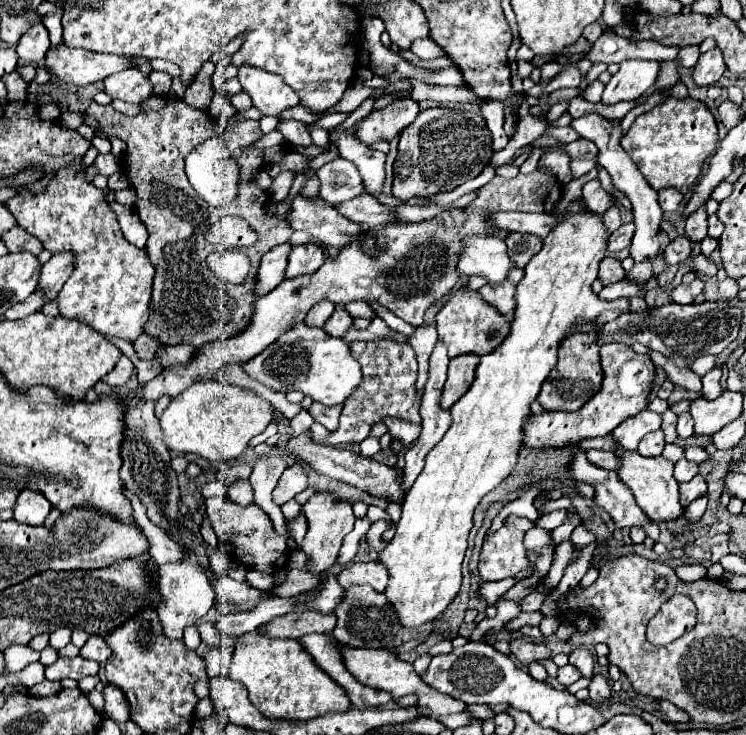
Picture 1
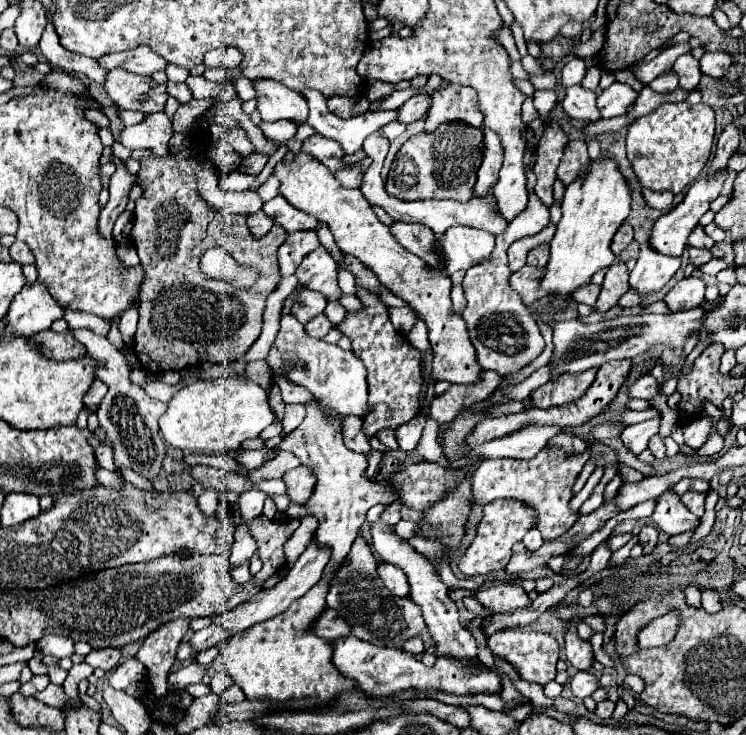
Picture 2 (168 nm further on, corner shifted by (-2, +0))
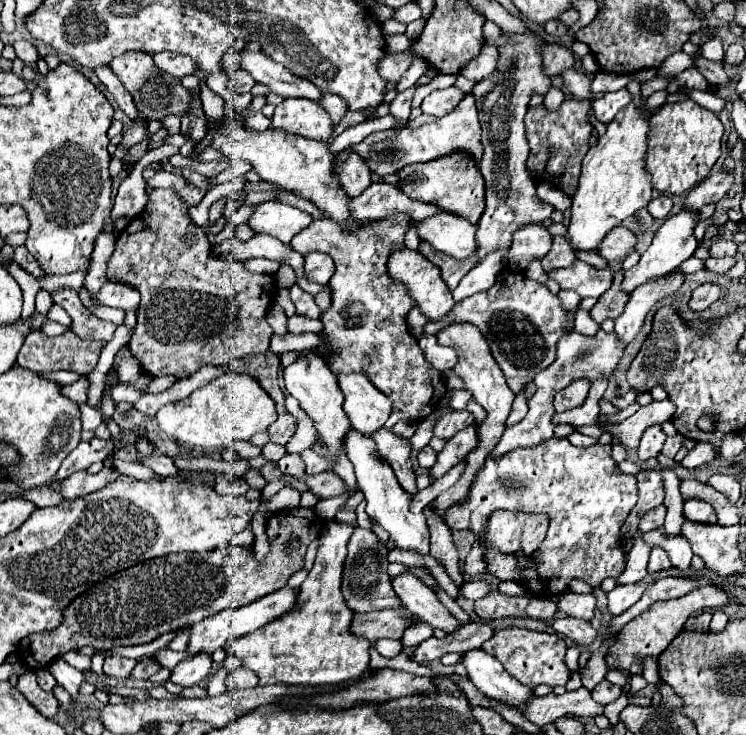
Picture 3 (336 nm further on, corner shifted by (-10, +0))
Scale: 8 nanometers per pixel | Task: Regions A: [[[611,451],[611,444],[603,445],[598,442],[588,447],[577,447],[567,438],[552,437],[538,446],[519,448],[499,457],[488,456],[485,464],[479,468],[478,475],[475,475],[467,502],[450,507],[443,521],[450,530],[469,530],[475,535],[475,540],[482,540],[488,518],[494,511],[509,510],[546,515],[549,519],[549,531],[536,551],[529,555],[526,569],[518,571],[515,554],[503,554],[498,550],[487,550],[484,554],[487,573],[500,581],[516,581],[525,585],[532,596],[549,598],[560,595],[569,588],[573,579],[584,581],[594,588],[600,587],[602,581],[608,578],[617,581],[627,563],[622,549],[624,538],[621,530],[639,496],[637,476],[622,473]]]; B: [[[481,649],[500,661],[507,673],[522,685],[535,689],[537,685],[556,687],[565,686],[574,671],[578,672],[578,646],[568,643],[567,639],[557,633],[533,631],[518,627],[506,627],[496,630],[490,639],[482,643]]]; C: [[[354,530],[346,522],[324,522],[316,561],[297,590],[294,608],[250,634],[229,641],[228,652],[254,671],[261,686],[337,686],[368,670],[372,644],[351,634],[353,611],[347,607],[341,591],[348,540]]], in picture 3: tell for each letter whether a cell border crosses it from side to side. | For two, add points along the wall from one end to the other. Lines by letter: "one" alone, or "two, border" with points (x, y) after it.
A: one
B: two, border (568, 644), (564, 659), (565, 664), (572, 672)
C: one

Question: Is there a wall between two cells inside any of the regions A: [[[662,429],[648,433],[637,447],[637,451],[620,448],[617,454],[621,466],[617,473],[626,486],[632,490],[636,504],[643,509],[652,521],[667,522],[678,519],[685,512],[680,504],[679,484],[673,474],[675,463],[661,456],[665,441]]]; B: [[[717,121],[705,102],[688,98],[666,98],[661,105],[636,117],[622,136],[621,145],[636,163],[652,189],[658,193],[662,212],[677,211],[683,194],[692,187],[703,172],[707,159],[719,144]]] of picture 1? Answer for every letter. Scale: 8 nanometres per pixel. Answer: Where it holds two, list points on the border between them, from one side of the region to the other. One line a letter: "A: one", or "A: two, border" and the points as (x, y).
A: two, border (637, 452), (643, 456), (660, 456)
B: two, border (657, 192), (661, 188), (671, 186), (683, 193)

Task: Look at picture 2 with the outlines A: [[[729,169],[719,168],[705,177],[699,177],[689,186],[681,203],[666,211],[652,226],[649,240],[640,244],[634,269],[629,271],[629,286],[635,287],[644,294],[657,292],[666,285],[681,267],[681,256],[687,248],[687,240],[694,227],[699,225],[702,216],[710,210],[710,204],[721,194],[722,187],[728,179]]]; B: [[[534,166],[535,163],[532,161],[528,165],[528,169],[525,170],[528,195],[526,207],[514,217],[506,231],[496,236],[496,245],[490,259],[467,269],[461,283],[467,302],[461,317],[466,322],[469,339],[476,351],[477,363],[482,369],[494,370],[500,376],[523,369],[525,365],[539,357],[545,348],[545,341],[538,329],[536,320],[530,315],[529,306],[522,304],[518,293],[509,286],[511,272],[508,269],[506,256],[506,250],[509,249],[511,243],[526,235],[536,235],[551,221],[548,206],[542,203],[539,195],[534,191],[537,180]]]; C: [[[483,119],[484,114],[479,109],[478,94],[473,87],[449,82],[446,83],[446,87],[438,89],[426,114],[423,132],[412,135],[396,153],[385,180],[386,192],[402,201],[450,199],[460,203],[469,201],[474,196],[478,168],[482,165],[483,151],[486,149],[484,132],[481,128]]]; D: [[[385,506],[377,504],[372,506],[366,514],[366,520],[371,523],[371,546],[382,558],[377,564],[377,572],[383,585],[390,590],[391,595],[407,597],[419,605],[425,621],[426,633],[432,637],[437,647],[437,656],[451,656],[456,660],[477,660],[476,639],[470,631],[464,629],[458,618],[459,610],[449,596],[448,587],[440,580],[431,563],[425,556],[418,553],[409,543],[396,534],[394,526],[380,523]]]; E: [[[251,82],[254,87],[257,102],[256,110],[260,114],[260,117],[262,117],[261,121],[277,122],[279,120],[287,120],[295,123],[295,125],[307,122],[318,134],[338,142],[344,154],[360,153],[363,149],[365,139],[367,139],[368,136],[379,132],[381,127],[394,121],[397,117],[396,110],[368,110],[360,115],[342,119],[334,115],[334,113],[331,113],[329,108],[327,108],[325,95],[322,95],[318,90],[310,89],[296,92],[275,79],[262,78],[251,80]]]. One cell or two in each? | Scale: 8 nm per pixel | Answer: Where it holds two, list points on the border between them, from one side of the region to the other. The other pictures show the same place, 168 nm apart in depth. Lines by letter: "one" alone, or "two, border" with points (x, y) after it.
A: two, border (649, 240), (650, 245), (657, 251), (680, 257)
B: one
C: two, border (480, 128), (462, 121), (444, 121), (435, 129), (423, 132)
D: two, border (382, 562), (390, 562), (403, 572), (407, 578), (409, 595)
E: two, border (301, 92), (308, 108), (307, 121)

